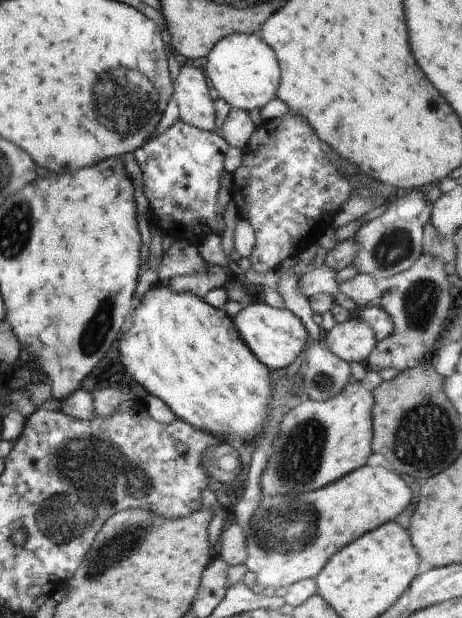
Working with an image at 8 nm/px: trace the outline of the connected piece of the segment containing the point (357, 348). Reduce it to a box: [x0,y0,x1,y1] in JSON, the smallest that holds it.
[323,316,378,365]

